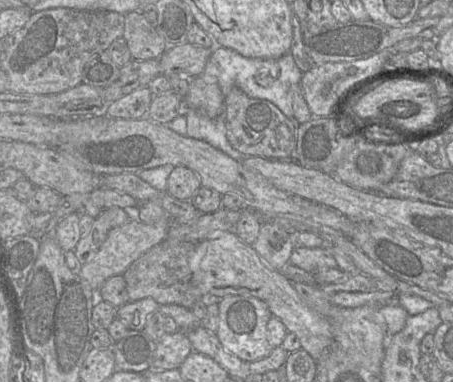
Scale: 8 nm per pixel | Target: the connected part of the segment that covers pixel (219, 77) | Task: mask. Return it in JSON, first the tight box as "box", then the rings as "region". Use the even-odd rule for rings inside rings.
{"box":[200,46,303,120],"region":[[[215,46],[200,76],[206,83],[217,84],[224,96],[233,87],[238,87],[250,98],[272,102],[286,117],[295,120],[289,88],[293,84],[301,82],[303,73],[296,65],[290,52],[277,59],[248,58],[232,49]]]}

